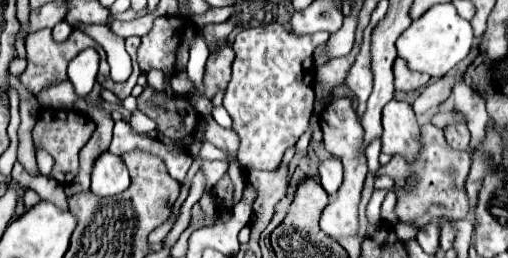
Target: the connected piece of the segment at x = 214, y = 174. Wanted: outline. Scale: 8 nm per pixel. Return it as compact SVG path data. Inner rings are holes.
M201 161L201 169L205 171L205 193L209 193L215 183L227 173L227 163L225 161Z

